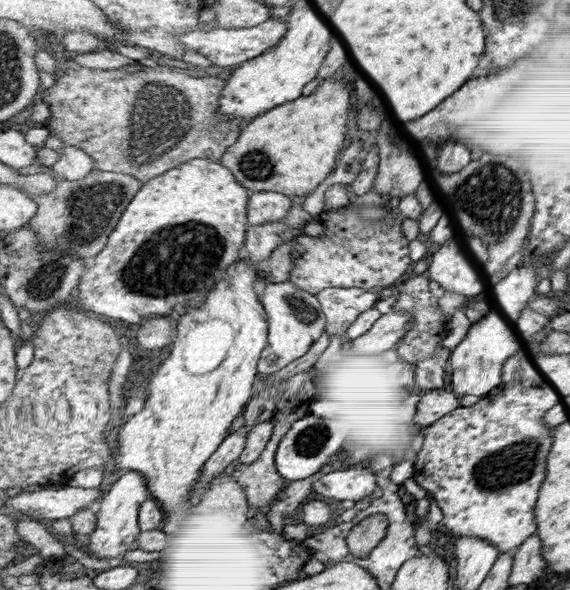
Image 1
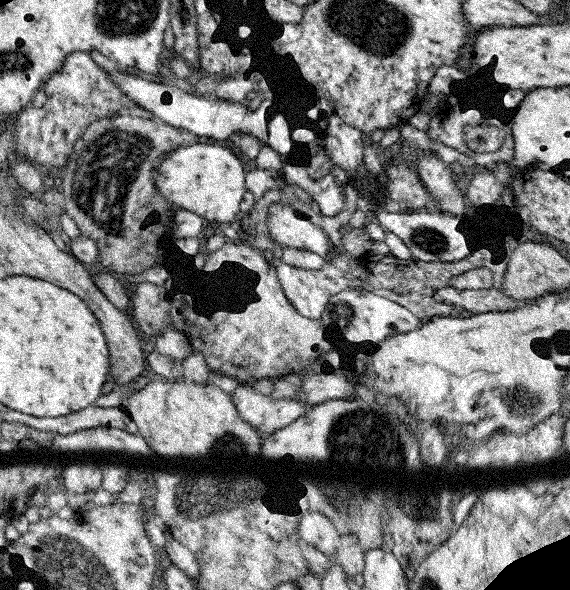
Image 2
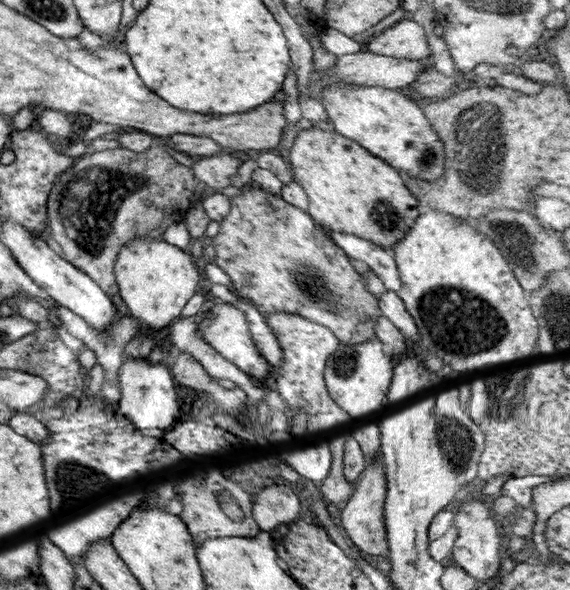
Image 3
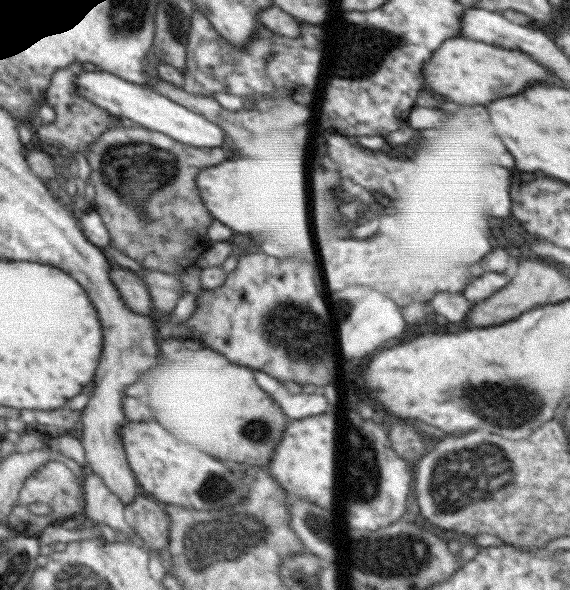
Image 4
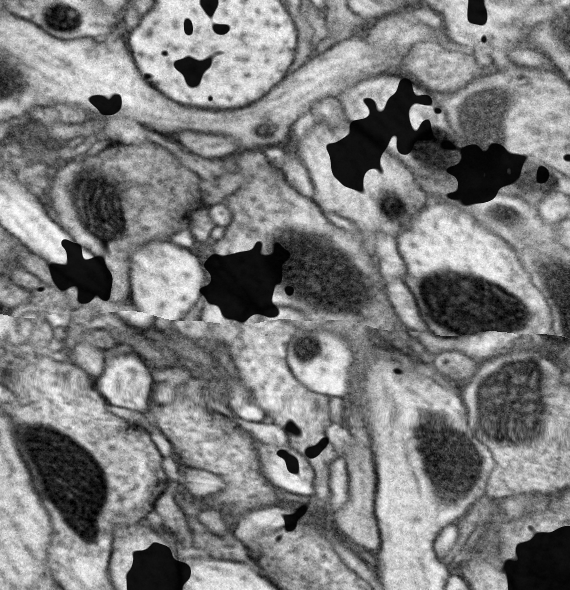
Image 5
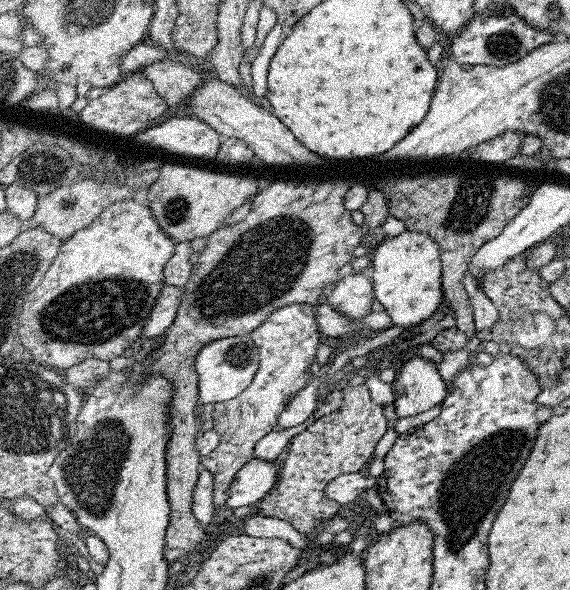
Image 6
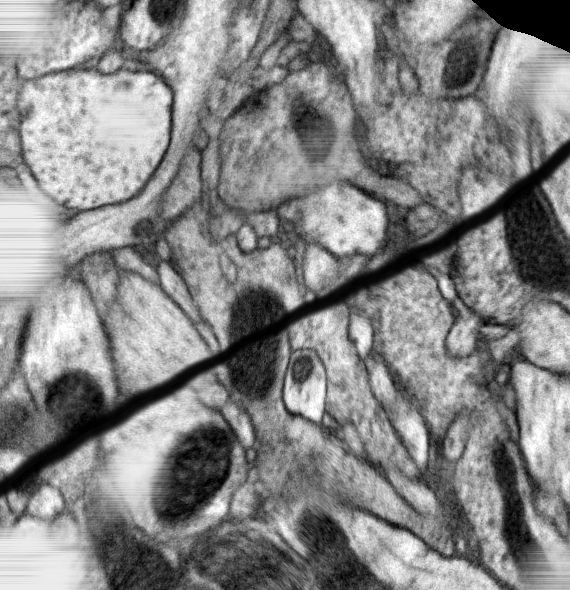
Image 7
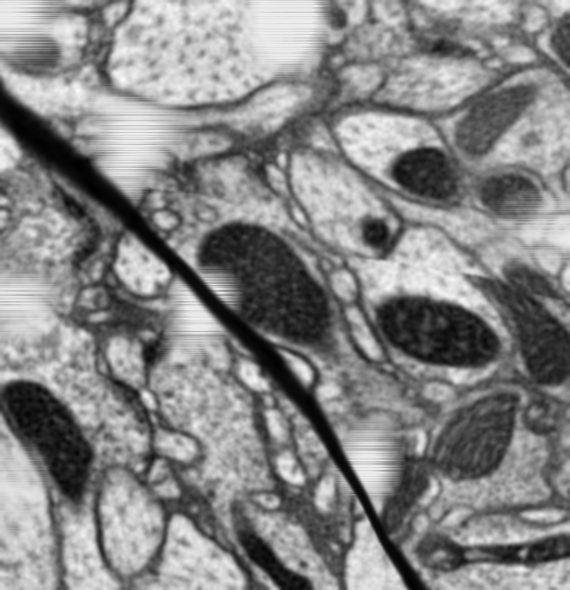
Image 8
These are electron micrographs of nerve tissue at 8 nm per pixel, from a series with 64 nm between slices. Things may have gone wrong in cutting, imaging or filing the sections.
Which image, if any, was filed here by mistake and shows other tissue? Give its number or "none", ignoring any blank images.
none

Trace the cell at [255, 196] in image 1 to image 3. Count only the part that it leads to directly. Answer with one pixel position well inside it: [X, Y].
[380, 263]

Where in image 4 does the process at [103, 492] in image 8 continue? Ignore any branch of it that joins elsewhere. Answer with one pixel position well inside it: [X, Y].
[467, 70]

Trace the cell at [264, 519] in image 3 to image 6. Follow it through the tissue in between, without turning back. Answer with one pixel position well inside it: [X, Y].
[263, 527]

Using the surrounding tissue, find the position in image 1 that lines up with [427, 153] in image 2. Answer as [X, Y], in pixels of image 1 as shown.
[379, 482]

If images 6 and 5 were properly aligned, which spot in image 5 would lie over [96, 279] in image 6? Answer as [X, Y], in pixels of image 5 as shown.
[475, 279]

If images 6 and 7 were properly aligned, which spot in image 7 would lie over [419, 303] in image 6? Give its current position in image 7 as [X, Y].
[368, 221]

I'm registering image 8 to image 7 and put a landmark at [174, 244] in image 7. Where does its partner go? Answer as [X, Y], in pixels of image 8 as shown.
[245, 166]

